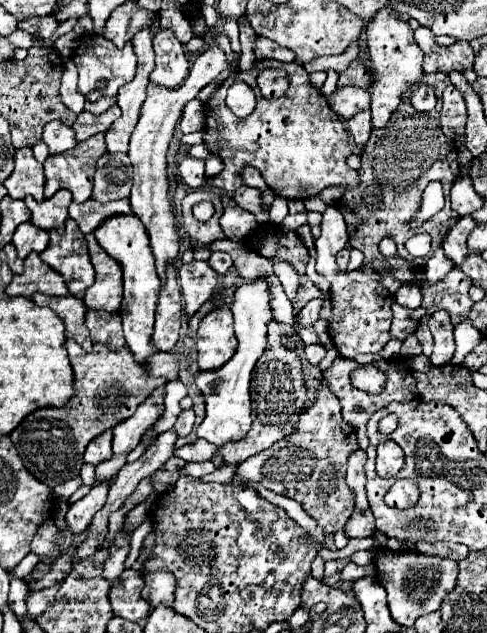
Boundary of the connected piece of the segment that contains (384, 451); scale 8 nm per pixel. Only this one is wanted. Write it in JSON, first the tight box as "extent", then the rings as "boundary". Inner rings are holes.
{"extent":[377,442,405,478],"boundary":[[[385,442],[377,446],[377,474],[383,478],[393,478],[405,462],[403,450],[395,442]]]}

